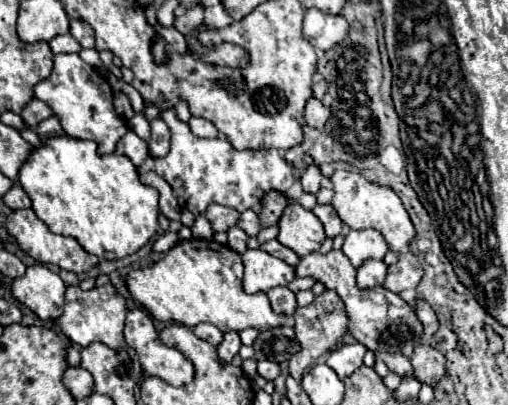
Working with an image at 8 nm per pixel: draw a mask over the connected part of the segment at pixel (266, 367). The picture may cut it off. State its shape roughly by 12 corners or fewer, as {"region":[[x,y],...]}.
{"region":[[259,361],[257,371],[265,379],[277,379],[279,365]]}

